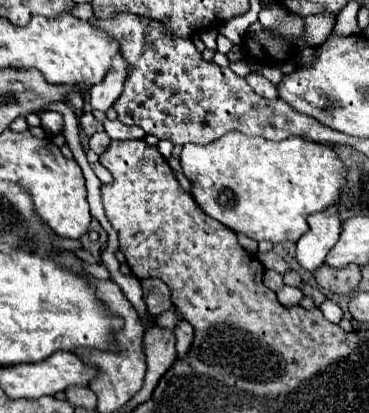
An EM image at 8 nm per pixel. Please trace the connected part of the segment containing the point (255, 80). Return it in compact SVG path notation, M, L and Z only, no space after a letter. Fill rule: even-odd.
M250 73L250 75L246 75L246 81L248 81L248 85L250 85L260 97L266 97L266 99L278 99L276 87L274 87L266 77L262 77L260 73Z

